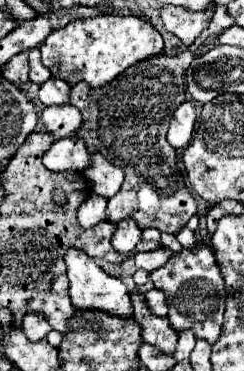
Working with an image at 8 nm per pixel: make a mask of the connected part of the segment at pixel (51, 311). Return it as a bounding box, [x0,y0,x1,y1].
[28,290,74,332]

